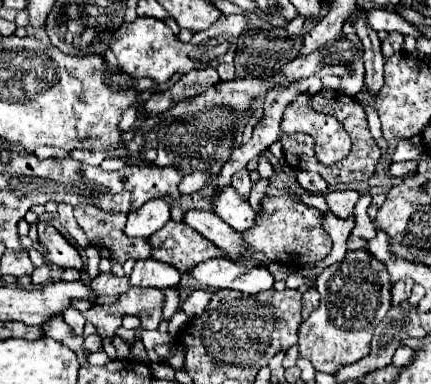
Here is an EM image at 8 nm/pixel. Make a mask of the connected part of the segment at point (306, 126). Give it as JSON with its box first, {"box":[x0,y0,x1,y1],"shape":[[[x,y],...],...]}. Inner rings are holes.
{"box":[281,94,351,166],"shape":[[[309,94],[297,96],[285,110],[281,130],[283,132],[305,132],[315,138],[317,160],[325,166],[343,160],[351,152],[351,140],[341,122],[333,116],[319,114],[309,106]]]}

